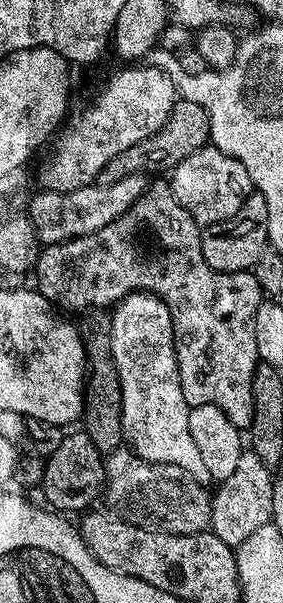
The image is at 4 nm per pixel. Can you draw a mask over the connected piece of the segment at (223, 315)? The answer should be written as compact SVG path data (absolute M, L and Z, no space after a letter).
M170 182L155 183L152 187L150 184L142 197L128 211L121 213L117 221L109 221L109 225L93 233L65 243L44 246L33 268L34 286L53 305L68 307L78 313L114 308L119 300L132 293L156 295L169 309L173 321L179 384L187 406L217 405L217 409L221 409L235 427L247 429L255 412L253 373L260 364L256 336L257 309L265 301L265 294L251 271L225 273L208 265L201 253L200 234L200 224L175 200Z

